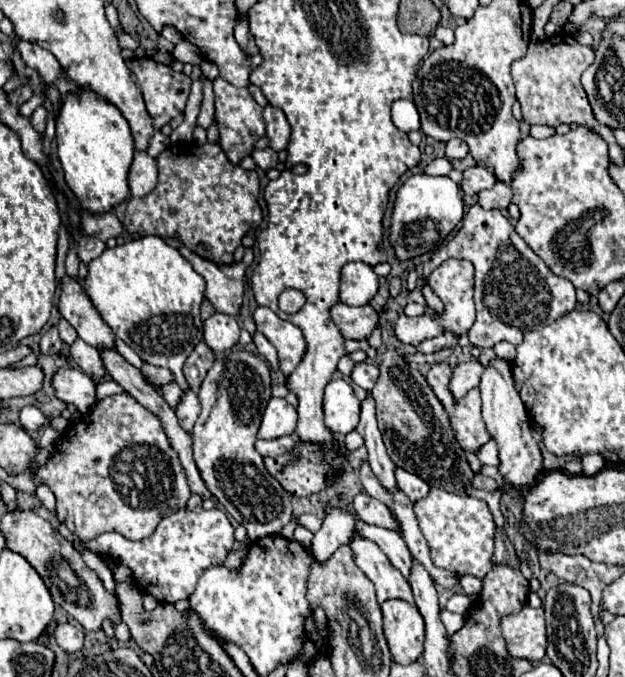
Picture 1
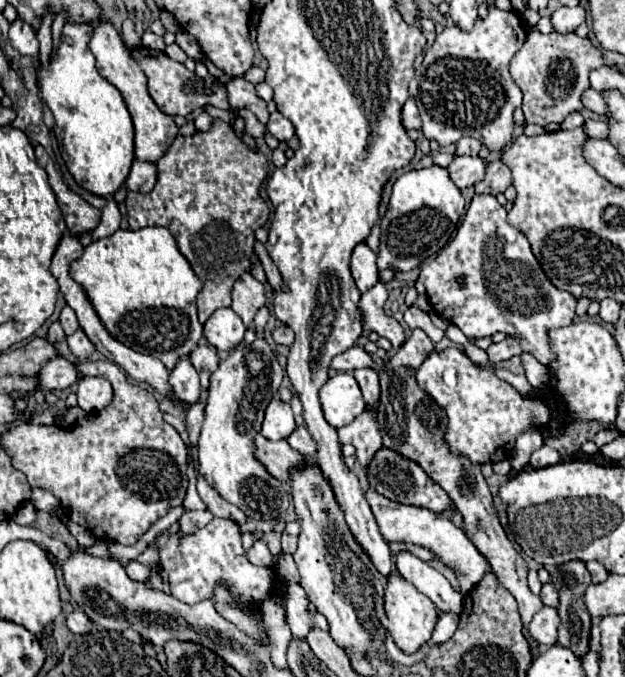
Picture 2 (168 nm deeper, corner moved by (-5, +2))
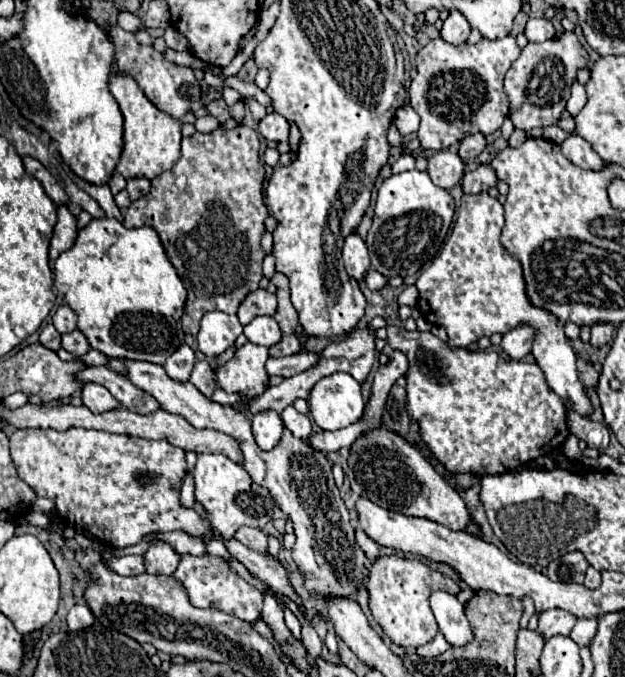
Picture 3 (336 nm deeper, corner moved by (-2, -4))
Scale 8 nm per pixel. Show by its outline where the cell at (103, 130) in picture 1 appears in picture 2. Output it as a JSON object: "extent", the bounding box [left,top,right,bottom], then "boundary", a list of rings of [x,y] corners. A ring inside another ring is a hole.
{"extent":[36,22,134,196],"boundary":[[[88,22],[80,24],[64,24],[62,34],[60,34],[60,46],[56,48],[56,54],[50,56],[50,64],[42,66],[40,60],[36,62],[36,82],[42,100],[54,114],[54,134],[60,144],[60,154],[72,172],[74,180],[90,190],[96,196],[112,196],[118,188],[124,186],[126,174],[130,172],[130,164],[134,160],[134,126],[130,112],[122,100],[122,94],[108,82],[104,80],[96,66],[94,66],[94,54],[88,48],[88,42],[94,34],[94,26]]]}

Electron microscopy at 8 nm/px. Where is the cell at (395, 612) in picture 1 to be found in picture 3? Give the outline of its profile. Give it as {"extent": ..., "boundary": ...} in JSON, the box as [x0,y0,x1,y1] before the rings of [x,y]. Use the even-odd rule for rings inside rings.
{"extent":[367,556,459,648],"boundary":[[[381,556],[369,570],[369,582],[367,582],[367,590],[369,590],[369,608],[373,618],[379,622],[379,626],[383,628],[385,636],[391,638],[391,642],[395,642],[397,646],[403,648],[417,648],[421,644],[427,644],[429,640],[435,638],[435,634],[439,632],[435,616],[429,608],[429,600],[427,596],[433,590],[455,590],[459,592],[459,586],[435,572],[429,570],[423,562],[417,560],[403,560],[397,556]]]}

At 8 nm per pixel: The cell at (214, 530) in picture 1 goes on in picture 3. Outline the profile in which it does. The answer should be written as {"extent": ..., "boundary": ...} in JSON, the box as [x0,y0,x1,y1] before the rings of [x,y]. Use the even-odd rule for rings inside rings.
{"extent":[173,552,263,622],"boundary":[[[209,552],[203,556],[187,554],[179,562],[179,568],[175,570],[173,576],[183,584],[189,604],[193,604],[195,608],[215,608],[215,610],[223,610],[251,622],[259,620],[261,616],[263,592],[251,586],[247,580],[243,580],[235,570],[231,570],[229,562],[221,556],[213,556]]]}

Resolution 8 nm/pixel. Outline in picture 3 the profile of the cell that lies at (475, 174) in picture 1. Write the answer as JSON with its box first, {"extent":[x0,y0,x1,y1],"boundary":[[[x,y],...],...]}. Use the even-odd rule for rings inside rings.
{"extent":[427,150,465,190],"boundary":[[[449,150],[435,152],[429,158],[427,174],[431,176],[431,180],[437,186],[449,190],[449,188],[457,186],[461,182],[461,178],[465,176],[465,162],[457,154],[453,154]]]}

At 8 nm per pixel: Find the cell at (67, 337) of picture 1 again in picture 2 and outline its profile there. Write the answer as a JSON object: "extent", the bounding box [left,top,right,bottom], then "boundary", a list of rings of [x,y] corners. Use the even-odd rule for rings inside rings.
{"extent":[60,304,78,336],"boundary":[[[66,304],[64,308],[62,308],[62,312],[60,312],[60,324],[62,324],[62,328],[64,328],[64,332],[66,332],[66,336],[70,336],[70,334],[74,334],[74,330],[78,330],[78,318],[76,318],[76,314],[74,314],[74,310]]]}

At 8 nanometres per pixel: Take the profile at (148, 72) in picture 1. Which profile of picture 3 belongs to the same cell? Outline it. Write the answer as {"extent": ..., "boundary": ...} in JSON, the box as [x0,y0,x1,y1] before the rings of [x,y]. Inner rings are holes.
{"extent":[109,26,221,118],"boundary":[[[115,26],[115,28],[109,30],[109,36],[111,36],[111,42],[113,42],[113,46],[115,46],[115,62],[117,62],[119,72],[133,76],[133,78],[137,80],[139,88],[145,92],[145,96],[147,96],[159,110],[167,112],[169,116],[181,118],[181,116],[185,116],[187,112],[197,112],[197,110],[203,108],[205,104],[221,98],[221,92],[219,92],[217,88],[211,90],[211,88],[205,86],[203,82],[199,82],[199,80],[193,76],[193,70],[191,70],[191,68],[177,66],[177,64],[165,60],[163,54],[157,52],[155,48],[151,48],[151,46],[141,46],[141,44],[135,40],[135,34],[133,34],[133,32],[125,32],[125,30],[121,30],[119,26]]]}

